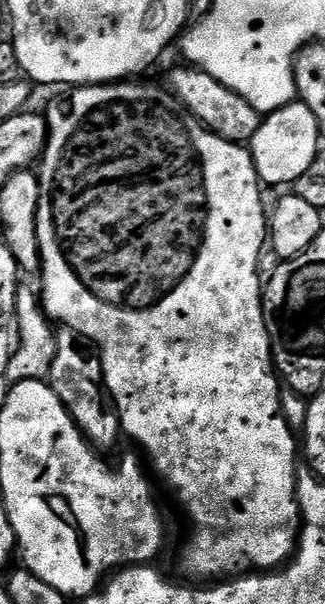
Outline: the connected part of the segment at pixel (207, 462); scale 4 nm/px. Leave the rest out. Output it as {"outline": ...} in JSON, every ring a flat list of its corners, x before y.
{"outline":[[115,81,115,82,113,82,113,83,89,83,89,84,87,84,87,85,76,85,76,86,73,86,73,87,72,87,72,88,71,88,71,90,69,90,69,91,72,91,72,92,70,92,70,93,69,93,69,95,64,95,64,96,62,96,62,97,61,97,61,99,56,99,56,100,54,100,54,101,53,101,53,103,52,103,52,104,50,104,50,105,49,105,49,107,48,107,48,111,47,111,47,110,46,110,46,118,47,118,47,121,48,121,48,140,47,140,47,141,46,141,46,145,45,145,45,146,44,146,44,153,43,153,43,155,41,155,41,156,40,156,40,158,39,158,39,160,38,160,38,178,39,178,39,181,40,181,40,200,39,200,39,201,38,201,38,217,37,217,37,218,36,218,36,220,37,220,37,221,38,221,38,245,39,245,39,246,40,246,40,271,41,271,41,272,42,272,42,276,43,276,43,275,44,275,44,287,43,287,43,283,42,283,42,302,43,302,43,304,44,304,44,314,45,314,45,315,47,315,47,316,48,316,48,318,49,318,49,320,52,320,52,321,55,321,55,322,56,322,56,323,57,323,57,324,60,324,60,325,63,325,63,326,65,326,65,327,68,327,68,328,70,328,70,330,71,330,71,331,74,331,74,332,76,332,76,334,77,334,77,335,79,335,79,336,81,336,81,337,83,337,83,338,84,338,84,339,85,339,85,340,87,340,87,342,88,342,88,343,89,343,89,344,92,344,92,343,97,343,97,345,96,345,96,344,92,344,92,345,95,345,95,346,96,346,96,347,97,347,97,348,98,348,98,351,99,351,99,356,100,356,100,359,101,359,101,360,102,360,102,361,103,361,103,362,104,362,104,384,106,384,106,386,107,386,107,387,108,387,108,392,110,392,110,393,111,393,111,394,112,394,112,402,113,402,113,403,115,403,115,404,116,404,116,411,117,411,117,412,118,412,118,413,119,413,119,415,120,415,120,430,121,430,121,432,123,432,123,434,124,434,124,435,125,435,125,436,127,436,127,438,128,438,128,435,129,435,129,437,130,437,130,438,132,438,132,439,133,439,133,441,134,441,134,442,136,442,136,443,137,443,137,445,138,445,138,446,140,446,140,447,141,447,141,449,142,449,142,450,144,450,144,451,145,451,145,453,146,453,146,454,148,454,148,459,149,459,149,461,150,461,150,462,152,462,152,467,153,467,153,469,154,469,154,470,156,470,156,475,157,475,157,477,158,477,158,478,160,478,160,479,161,479,161,481,162,481,162,482,164,482,164,483,165,483,165,485,166,485,166,486,168,486,168,487,169,487,169,489,170,489,170,490,172,490,172,491,173,491,173,493,174,493,174,494,176,494,176,499,177,499,177,501,178,501,178,502,180,502,180,503,181,503,181,505,182,505,182,506,184,506,184,511,185,511,185,513,186,513,186,514,188,514,188,515,189,515,189,517,190,517,190,518,192,518,192,523,193,523,193,525,194,525,194,526,196,526,196,527,201,527,201,529,202,529,202,530,204,530,204,531,196,531,196,532,194,532,194,533,193,533,193,535,192,535,192,544,190,544,190,545,189,545,189,547,188,547,188,548,186,548,186,549,185,549,185,551,184,551,184,552,182,552,182,553,181,553,181,555,180,555,180,563,181,563,181,565,182,565,182,566,184,566,184,571,185,571,185,573,186,573,186,574,188,574,188,575,193,575,193,577,194,577,194,578,196,578,196,579,193,579,193,580,196,580,196,581,212,581,212,580,215,580,215,579,216,579,216,578,217,578,217,577,232,577,232,576,235,576,235,575,236,575,236,574,237,574,237,572,240,572,240,573,248,573,248,572,251,572,251,571,252,571,252,570,253,570,253,569,255,569,255,570,256,570,256,571,257,571,257,572,260,572,260,573,267,573,267,572,269,572,269,571,271,571,271,570,273,570,273,569,276,569,276,568,279,568,279,567,280,567,280,566,281,566,281,565,283,565,283,564,285,564,285,563,287,563,287,562,288,562,288,560,289,560,289,559,291,559,291,558,293,558,293,556,295,556,295,553,296,553,296,544,297,544,297,542,298,542,298,540,299,540,299,538,300,538,300,528,301,528,301,526,302,526,302,512,301,512,301,510,300,510,300,502,299,502,299,501,298,501,298,497,297,497,297,496,296,496,296,480,297,480,297,478,298,478,298,470,297,470,297,471,296,471,296,455,297,455,297,459,298,459,298,439,297,439,297,436,296,436,296,439,295,439,295,437,294,437,294,436,292,436,292,435,295,435,295,434,294,434,294,431,293,431,293,428,291,428,291,427,289,427,289,426,288,426,288,418,286,418,286,417,285,417,285,415,284,415,284,412,283,412,283,411,281,411,281,410,280,410,280,393,281,393,281,390,282,390,282,383,281,383,281,380,280,380,280,379,279,379,279,378,277,378,277,376,276,376,276,375,275,375,275,374,274,374,274,360,273,360,273,358,272,358,272,343,271,343,271,342,270,342,270,340,268,340,268,330,267,330,267,329,266,329,266,325,265,325,265,324,264,324,264,304,263,304,263,302,262,302,262,275,261,275,261,279,260,279,260,254,262,254,262,253,263,253,263,251,266,251,266,240,267,240,267,239,268,239,268,238,269,238,269,235,270,235,270,219,269,219,269,216,268,216,268,215,267,215,267,214,266,214,266,207,265,207,265,211,264,211,264,203,263,203,263,201,262,201,262,200,260,200,260,191,261,191,261,192,262,192,262,184,261,184,261,181,260,181,260,178,259,178,259,177,258,177,258,173,257,173,257,172,256,172,256,170,255,170,255,169,254,169,254,161,253,161,253,160,252,160,252,153,251,153,251,150,249,150,249,148,248,148,248,147,247,147,247,146,244,146,244,145,241,145,241,144,239,144,239,143,231,143,231,141,230,141,230,140,229,140,229,139,223,139,223,138,222,138,222,136,221,136,221,135,216,135,216,134,214,134,214,133,213,133,213,132,212,132,212,130,210,130,210,128,209,128,209,127,205,127,205,126,204,126,204,124,203,124,203,123,200,123,200,122,199,122,199,121,198,121,198,120,196,120,196,119,195,119,195,117,193,117,193,116,192,116,192,115,191,115,191,113,190,113,190,112,188,112,188,110,186,110,186,109,185,109,185,107,184,107,184,104,183,104,183,103,181,103,181,102,180,102,180,100,179,100,179,99,177,99,177,98,176,98,176,96,175,96,175,95,173,95,173,94,172,94,172,92,171,92,171,90,169,90,169,88,168,88,168,87,167,87,167,86,164,86,164,85,161,85,161,87,159,87,159,85,158,85,158,84,156,84,156,83,136,83,136,82,140,82,140,81]]}

